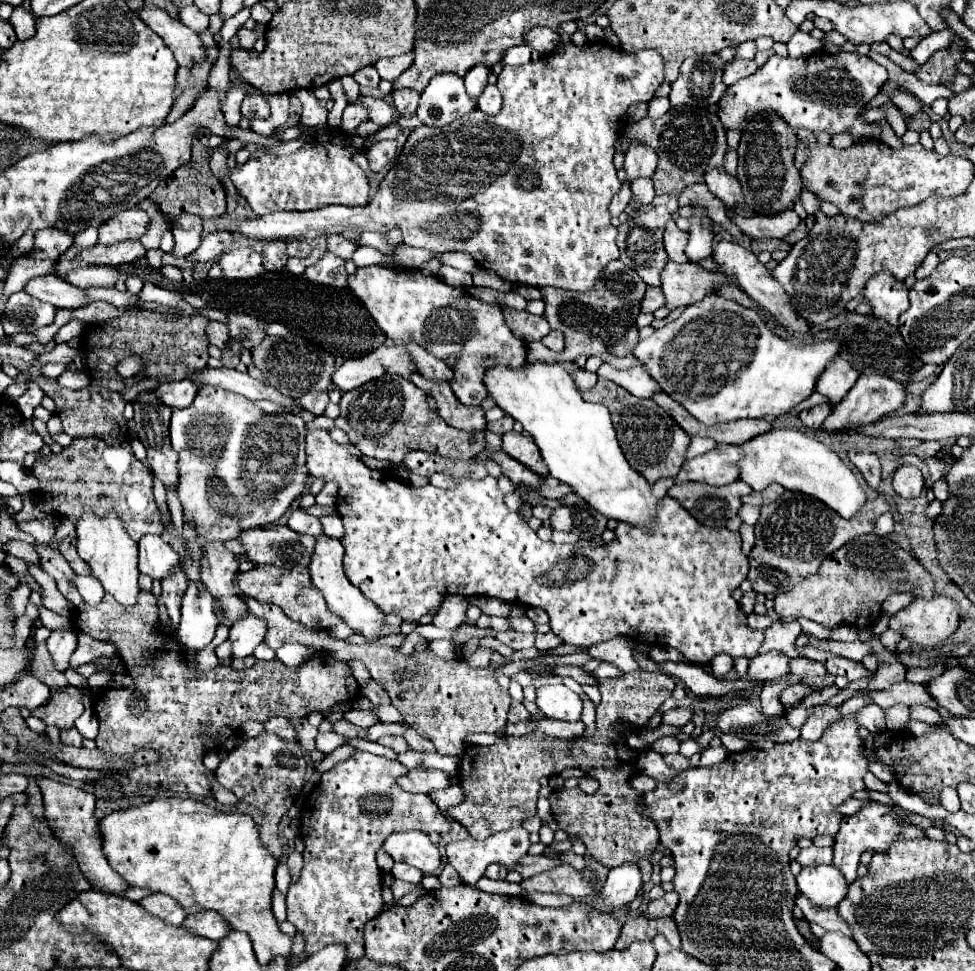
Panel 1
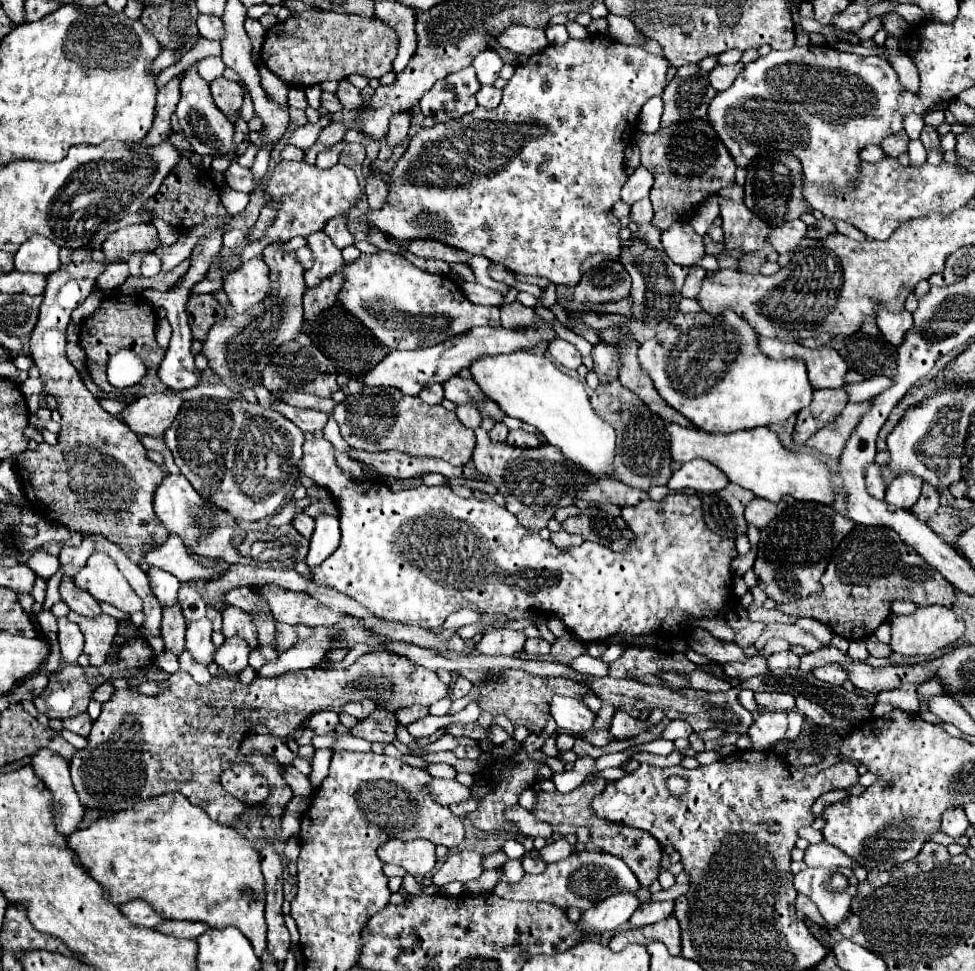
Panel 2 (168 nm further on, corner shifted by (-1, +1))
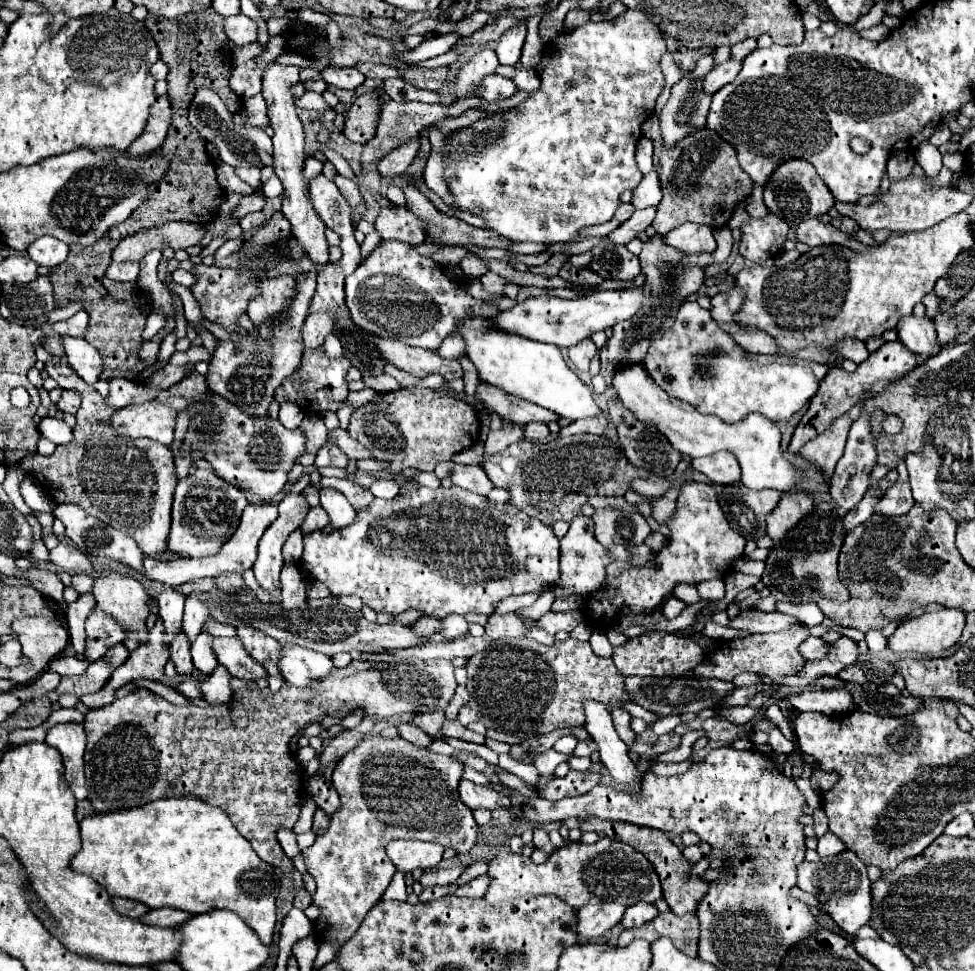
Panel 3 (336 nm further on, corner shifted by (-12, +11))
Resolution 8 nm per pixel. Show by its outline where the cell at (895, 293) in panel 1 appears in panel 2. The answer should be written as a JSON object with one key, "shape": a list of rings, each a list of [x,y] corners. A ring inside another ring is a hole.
{"shape":[[[879,304],[875,318],[877,318],[877,326],[879,326],[881,334],[895,346],[901,344],[905,330],[909,330],[909,326],[913,326],[911,312],[907,312],[905,308],[899,310],[899,312],[891,312],[883,304]]]}

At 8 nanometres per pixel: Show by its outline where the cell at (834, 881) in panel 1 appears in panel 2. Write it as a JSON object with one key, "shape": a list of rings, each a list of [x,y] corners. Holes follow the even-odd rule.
{"shape":[[[807,868],[795,874],[793,884],[799,894],[809,896],[817,904],[827,928],[837,928],[845,920],[857,890],[857,880],[849,868]]]}

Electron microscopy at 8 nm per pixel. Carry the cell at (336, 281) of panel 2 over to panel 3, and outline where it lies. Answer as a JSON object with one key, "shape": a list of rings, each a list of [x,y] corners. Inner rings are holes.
{"shape":[[[312,314],[302,324],[302,342],[304,350],[320,348],[324,344],[324,338],[332,332],[332,316],[328,314]]]}

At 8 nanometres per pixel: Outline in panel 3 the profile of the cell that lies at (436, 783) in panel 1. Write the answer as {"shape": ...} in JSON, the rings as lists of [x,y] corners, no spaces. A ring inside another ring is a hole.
{"shape":[[[468,780],[460,782],[460,798],[464,800],[464,804],[468,804],[470,810],[478,810],[478,808],[486,808],[486,810],[496,810],[500,806],[508,808],[508,798],[492,788],[484,788],[484,786],[476,786]]]}

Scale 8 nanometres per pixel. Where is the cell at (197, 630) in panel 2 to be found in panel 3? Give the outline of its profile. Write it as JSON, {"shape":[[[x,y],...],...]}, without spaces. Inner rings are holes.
{"shape":[[[202,632],[194,642],[192,642],[192,660],[194,668],[198,668],[202,674],[212,674],[214,668],[218,666],[216,656],[212,656],[212,636]]]}

